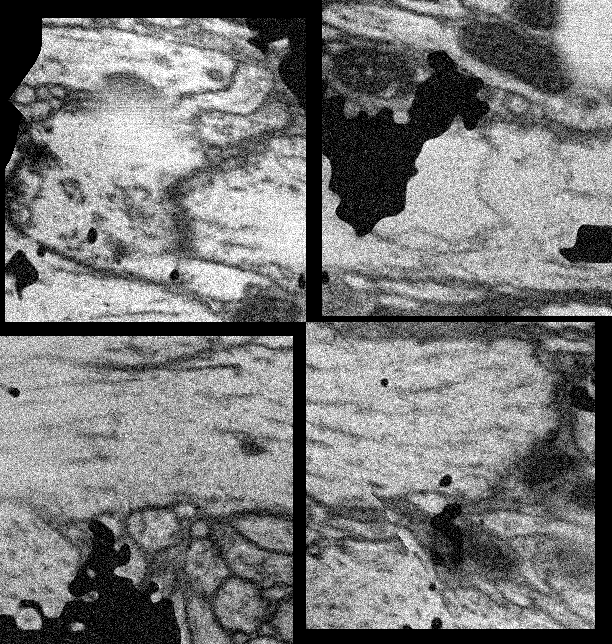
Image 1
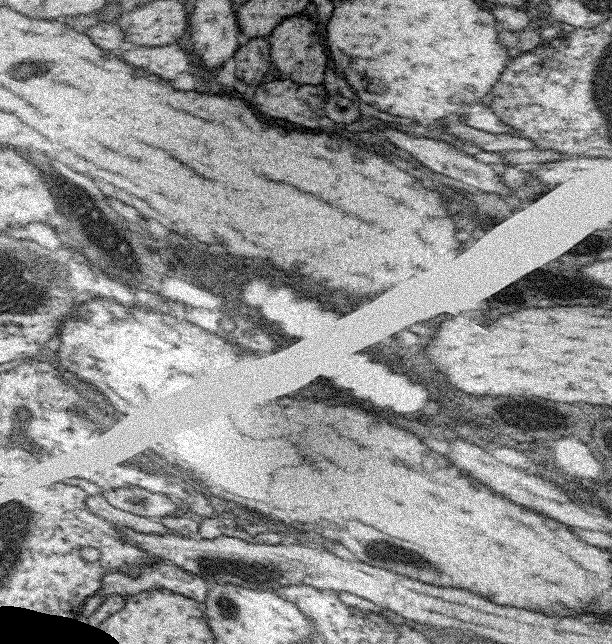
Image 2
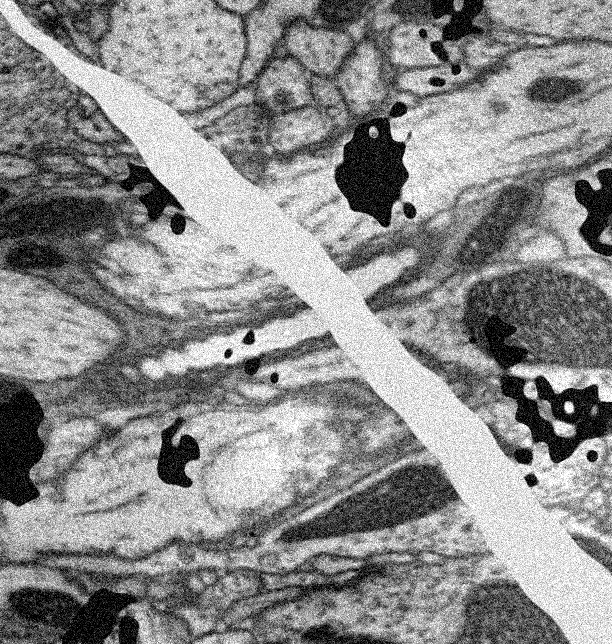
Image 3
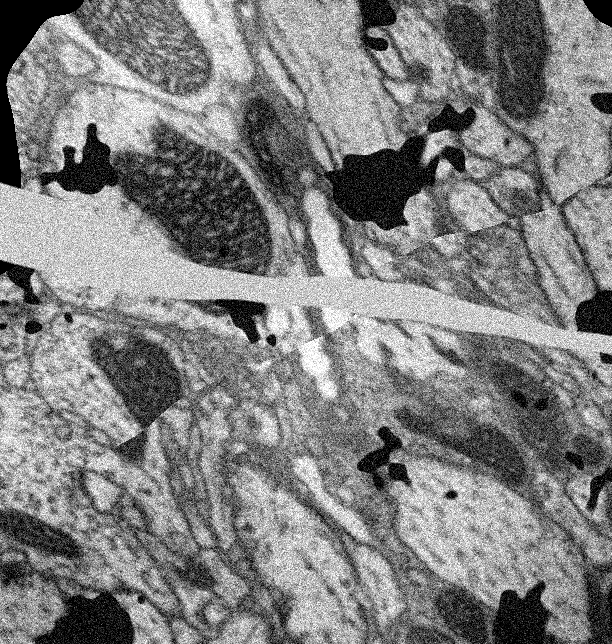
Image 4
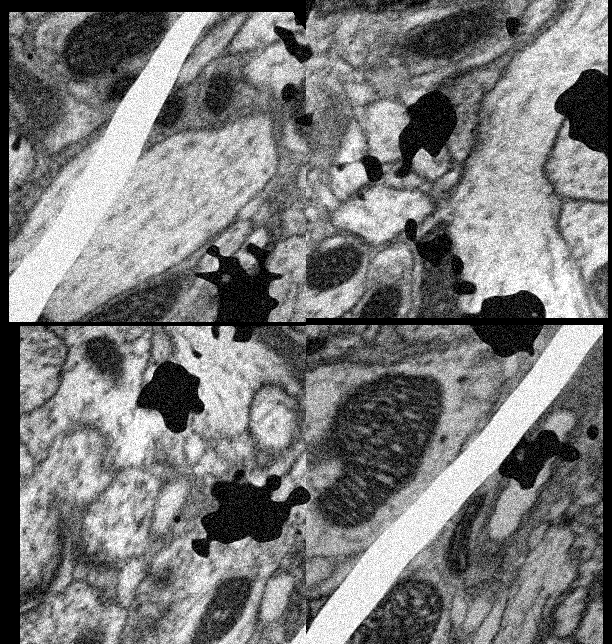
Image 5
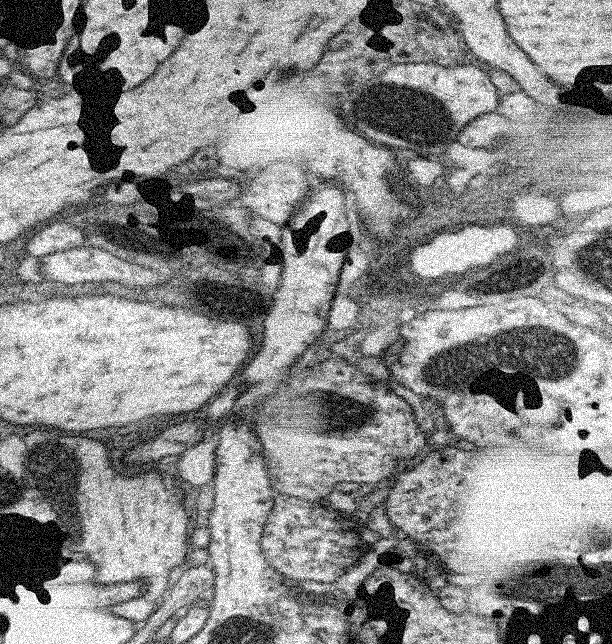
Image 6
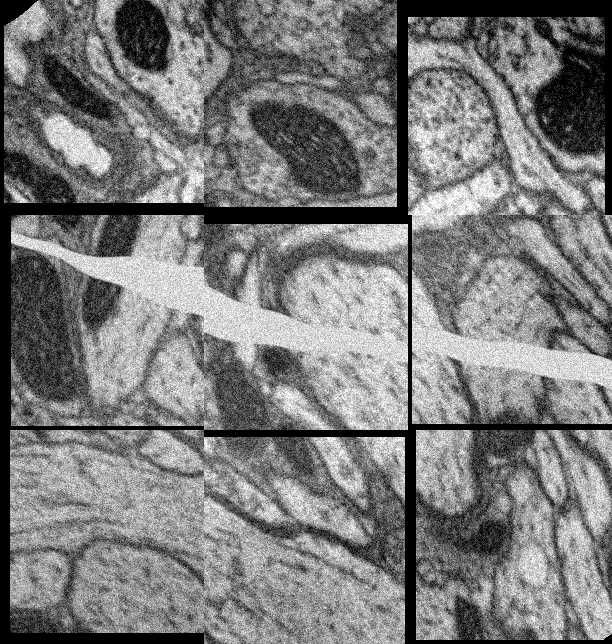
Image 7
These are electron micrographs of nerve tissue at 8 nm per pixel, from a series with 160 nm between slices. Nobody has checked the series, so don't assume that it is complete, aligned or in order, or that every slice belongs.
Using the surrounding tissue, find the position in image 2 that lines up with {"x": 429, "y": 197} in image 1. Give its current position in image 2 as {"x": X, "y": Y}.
{"x": 245, "y": 448}

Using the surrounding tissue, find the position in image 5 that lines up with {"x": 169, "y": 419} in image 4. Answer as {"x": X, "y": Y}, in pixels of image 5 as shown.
{"x": 142, "y": 625}

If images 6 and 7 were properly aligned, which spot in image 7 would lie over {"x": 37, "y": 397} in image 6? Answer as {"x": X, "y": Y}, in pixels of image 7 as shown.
{"x": 474, "y": 467}

